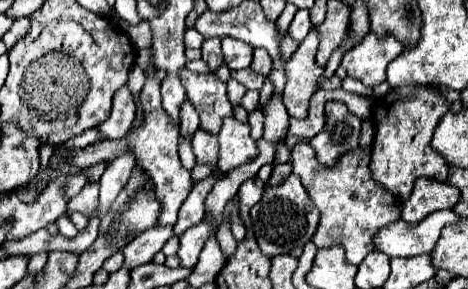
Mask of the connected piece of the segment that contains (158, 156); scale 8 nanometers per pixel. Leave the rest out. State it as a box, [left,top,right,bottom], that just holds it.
[70,70,194,226]

